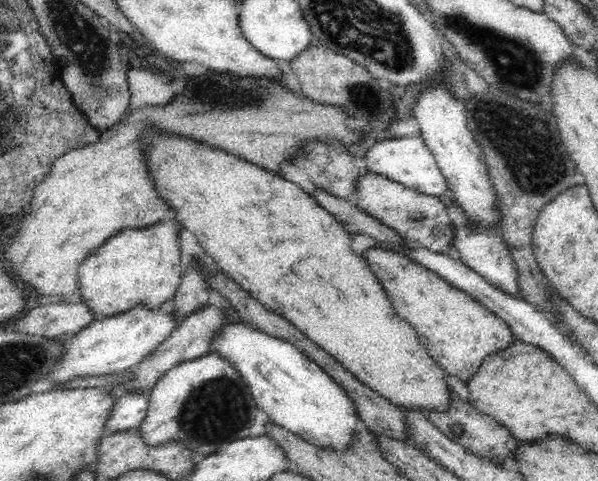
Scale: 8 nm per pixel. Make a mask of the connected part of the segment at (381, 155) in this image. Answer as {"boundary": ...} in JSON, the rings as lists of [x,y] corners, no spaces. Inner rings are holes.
{"boundary":[[[421,136],[393,138],[393,140],[377,142],[365,154],[365,167],[371,171],[386,175],[387,178],[394,179],[395,182],[401,182],[403,186],[417,190],[421,194],[439,197],[449,190],[445,175],[442,174],[442,170],[435,161],[433,154],[431,154],[430,150],[427,150],[424,138]]]}

